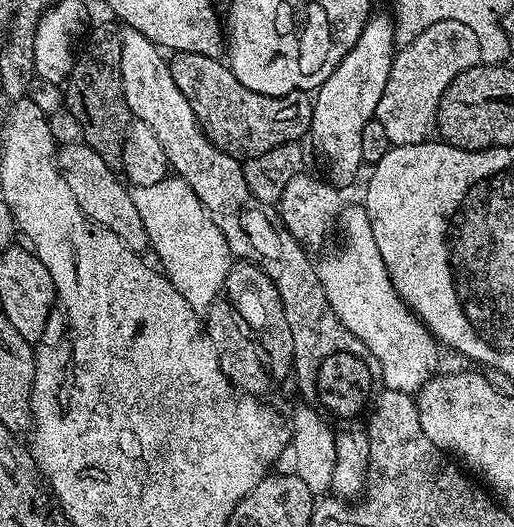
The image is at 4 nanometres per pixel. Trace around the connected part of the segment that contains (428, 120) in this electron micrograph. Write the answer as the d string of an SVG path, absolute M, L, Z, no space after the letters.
M437 20L437 24L429 24L421 36L402 47L389 68L389 81L385 84L385 92L381 92L374 117L374 121L385 127L385 136L389 136L391 145L428 141L437 130L435 117L441 96L461 72L480 62L477 32L473 32L469 24L461 24L461 20Z

